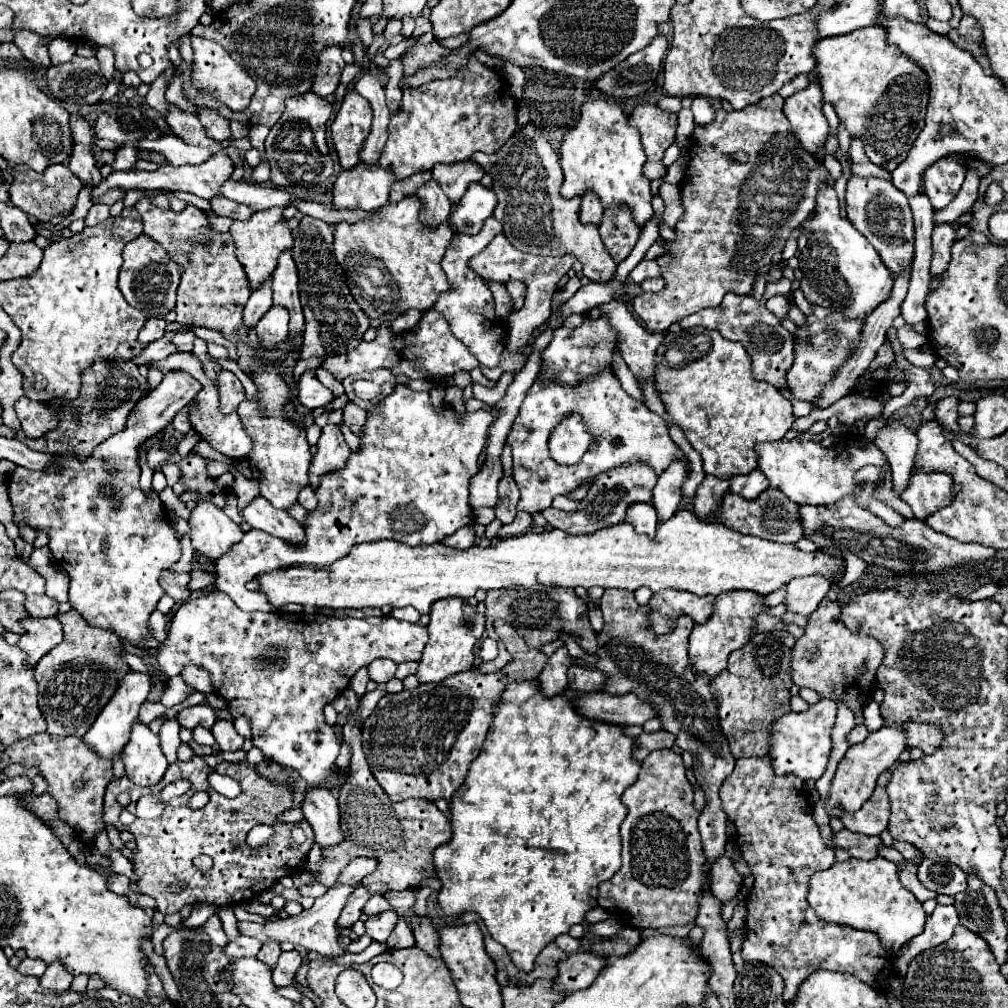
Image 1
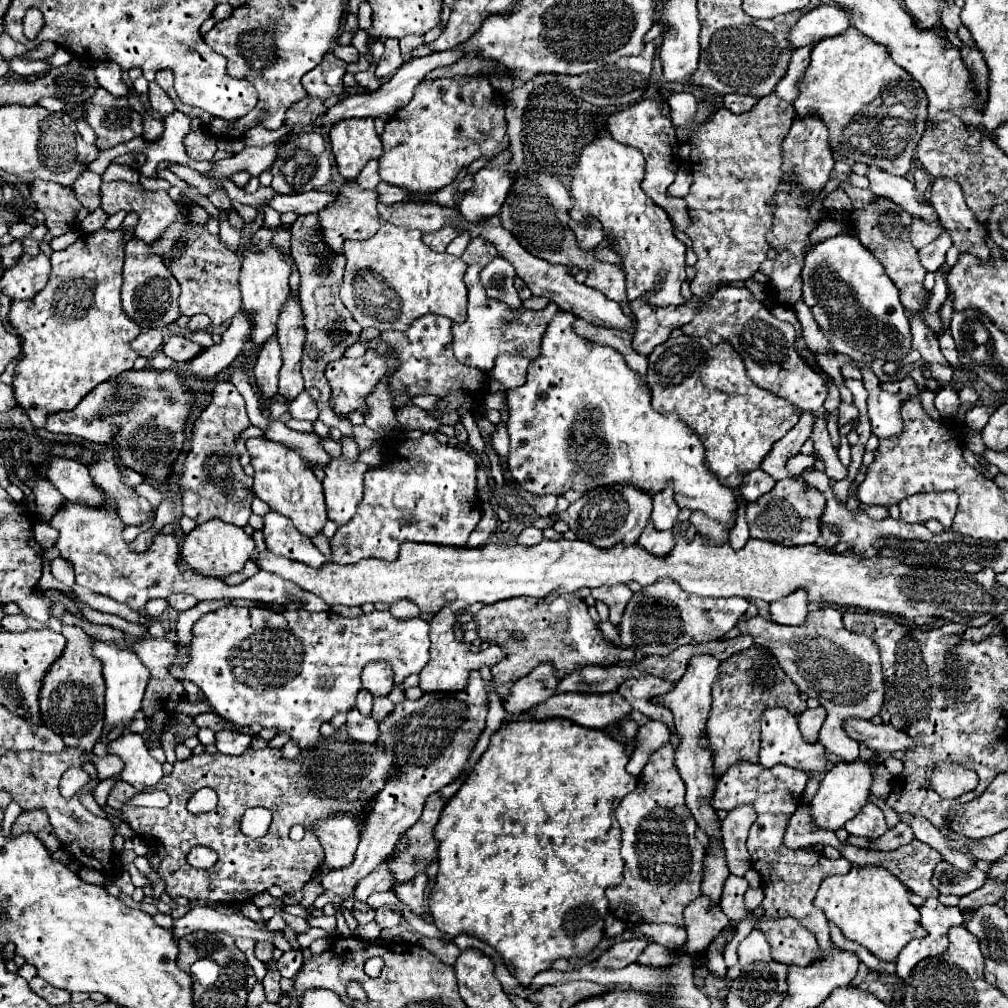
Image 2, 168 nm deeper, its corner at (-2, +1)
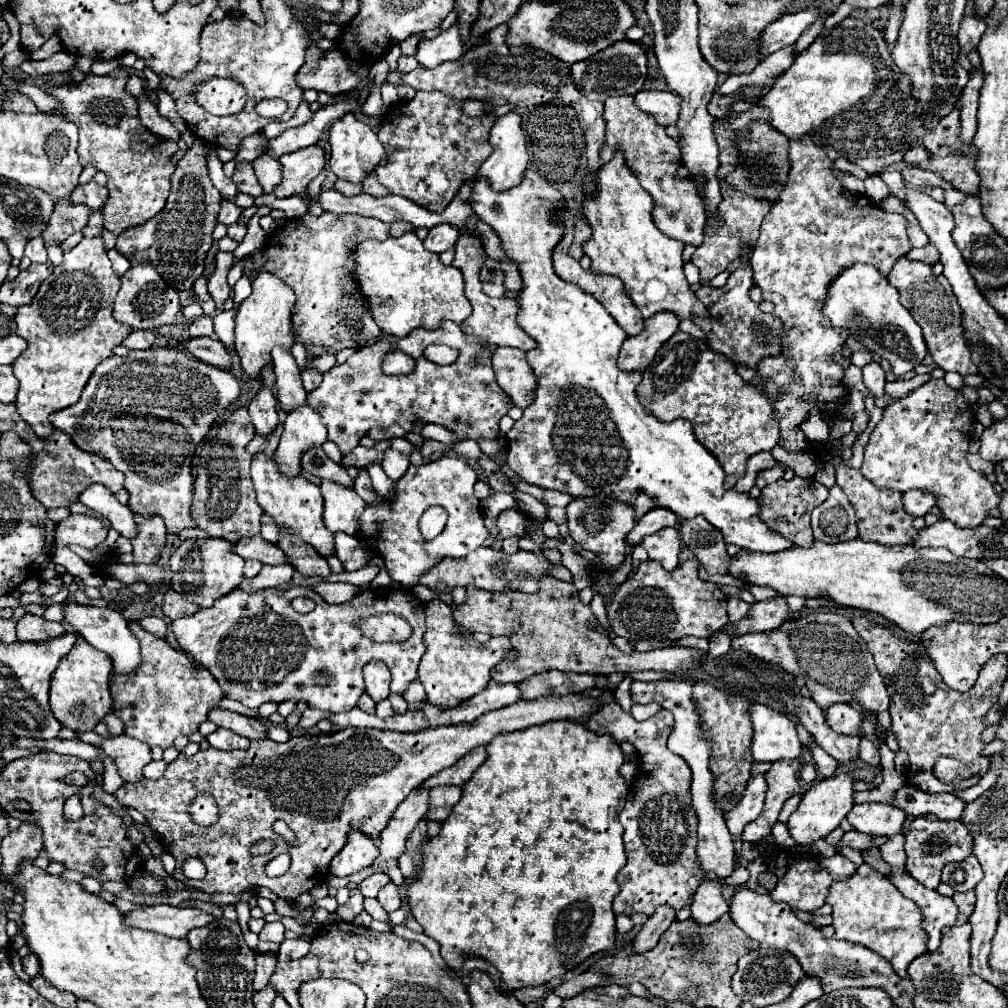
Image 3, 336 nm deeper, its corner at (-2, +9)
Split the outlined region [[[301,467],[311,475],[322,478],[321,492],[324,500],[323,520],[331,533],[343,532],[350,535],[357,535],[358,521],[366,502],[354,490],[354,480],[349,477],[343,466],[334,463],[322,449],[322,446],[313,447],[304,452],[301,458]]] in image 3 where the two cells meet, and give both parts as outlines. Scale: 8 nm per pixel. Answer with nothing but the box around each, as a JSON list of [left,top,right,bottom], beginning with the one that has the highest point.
[[301,446,354,486],[321,480,366,535]]

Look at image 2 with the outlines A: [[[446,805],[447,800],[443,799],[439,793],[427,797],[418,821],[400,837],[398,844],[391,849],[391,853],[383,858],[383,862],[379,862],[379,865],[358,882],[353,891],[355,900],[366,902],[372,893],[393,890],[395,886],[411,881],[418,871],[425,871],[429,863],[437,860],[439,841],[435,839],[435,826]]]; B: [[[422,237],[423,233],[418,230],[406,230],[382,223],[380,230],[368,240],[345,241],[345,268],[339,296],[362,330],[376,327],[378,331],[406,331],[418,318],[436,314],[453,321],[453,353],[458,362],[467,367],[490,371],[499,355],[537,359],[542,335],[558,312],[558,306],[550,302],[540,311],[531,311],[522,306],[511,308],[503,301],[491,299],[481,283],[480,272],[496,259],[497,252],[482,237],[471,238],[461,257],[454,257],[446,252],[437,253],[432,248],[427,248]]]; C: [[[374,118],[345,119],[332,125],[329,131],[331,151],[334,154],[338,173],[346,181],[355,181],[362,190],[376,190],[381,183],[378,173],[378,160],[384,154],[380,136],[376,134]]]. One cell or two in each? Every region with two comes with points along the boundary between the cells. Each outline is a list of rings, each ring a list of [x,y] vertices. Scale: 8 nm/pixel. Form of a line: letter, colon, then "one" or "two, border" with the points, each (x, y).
A: two, border (403, 836), (406, 838), (405, 851), (401, 852), (388, 865), (393, 873), (395, 885)
B: two, border (461, 257), (466, 265), (462, 277), (466, 288), (466, 318), (460, 323), (453, 324)
C: two, border (377, 160), (372, 159), (360, 171), (355, 180)

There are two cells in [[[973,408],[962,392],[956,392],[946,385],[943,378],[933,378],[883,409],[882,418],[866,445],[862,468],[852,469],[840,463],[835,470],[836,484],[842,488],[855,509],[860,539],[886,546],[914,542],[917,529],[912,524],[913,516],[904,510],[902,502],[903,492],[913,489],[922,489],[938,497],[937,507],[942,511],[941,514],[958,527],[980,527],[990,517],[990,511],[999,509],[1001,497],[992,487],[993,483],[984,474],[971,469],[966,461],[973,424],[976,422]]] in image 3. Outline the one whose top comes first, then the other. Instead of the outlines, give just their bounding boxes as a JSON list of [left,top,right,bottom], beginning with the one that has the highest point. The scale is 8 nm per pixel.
[[859,379,1001,528],[836,463,917,546]]

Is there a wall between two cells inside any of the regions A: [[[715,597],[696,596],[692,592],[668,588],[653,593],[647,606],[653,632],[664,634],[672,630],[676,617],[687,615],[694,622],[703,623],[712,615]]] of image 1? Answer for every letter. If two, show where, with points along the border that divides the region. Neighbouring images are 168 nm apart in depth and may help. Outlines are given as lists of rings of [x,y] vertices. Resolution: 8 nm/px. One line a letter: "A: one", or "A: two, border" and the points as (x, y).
A: one

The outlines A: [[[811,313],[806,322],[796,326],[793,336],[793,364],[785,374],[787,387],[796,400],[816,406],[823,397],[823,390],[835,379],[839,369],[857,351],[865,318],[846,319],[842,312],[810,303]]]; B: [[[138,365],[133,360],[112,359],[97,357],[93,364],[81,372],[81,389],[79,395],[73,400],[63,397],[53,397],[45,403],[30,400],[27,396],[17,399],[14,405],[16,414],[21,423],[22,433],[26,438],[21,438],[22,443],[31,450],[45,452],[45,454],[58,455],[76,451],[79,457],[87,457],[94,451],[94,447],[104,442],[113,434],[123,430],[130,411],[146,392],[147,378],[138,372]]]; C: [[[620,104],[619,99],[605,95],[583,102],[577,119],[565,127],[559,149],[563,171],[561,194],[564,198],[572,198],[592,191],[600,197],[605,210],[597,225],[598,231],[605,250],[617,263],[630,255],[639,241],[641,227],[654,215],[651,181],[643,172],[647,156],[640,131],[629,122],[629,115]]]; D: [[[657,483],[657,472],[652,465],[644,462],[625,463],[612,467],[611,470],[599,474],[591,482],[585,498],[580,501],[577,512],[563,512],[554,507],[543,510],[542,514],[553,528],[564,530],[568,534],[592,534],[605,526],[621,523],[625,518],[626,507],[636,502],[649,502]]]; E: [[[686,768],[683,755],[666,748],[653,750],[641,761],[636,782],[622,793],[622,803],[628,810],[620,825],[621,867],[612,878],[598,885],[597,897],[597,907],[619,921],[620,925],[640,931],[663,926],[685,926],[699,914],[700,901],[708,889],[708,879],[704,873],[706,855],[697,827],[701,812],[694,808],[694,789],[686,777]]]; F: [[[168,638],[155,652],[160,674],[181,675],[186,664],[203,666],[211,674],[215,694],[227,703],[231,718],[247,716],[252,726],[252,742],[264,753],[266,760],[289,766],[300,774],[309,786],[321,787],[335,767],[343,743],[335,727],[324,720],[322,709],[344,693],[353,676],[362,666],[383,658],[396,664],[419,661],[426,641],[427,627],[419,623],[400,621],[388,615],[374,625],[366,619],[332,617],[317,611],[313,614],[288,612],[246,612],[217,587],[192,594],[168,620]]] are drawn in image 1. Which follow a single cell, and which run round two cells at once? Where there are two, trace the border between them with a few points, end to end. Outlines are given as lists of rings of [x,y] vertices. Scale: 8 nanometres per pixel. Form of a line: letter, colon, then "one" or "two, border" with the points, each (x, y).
A: one
B: two, border (45, 403), (56, 418), (56, 426), (38, 437), (26, 437)
C: two, border (605, 207), (627, 205), (634, 219), (641, 226)
D: one
E: one
F: one

